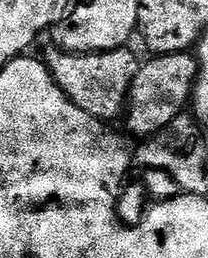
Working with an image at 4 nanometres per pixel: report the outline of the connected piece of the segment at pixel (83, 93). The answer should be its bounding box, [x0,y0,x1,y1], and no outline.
[43,48,139,123]

